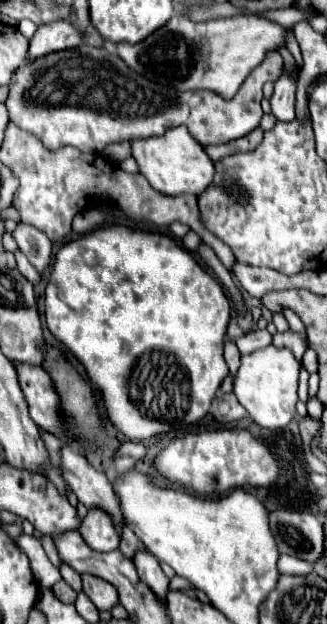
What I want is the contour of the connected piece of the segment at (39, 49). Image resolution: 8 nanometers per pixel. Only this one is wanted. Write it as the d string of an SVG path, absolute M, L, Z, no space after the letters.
M62 20L40 26L38 32L34 34L34 38L30 40L28 62L42 58L46 54L52 54L52 52L72 50L72 48L80 46L82 42L84 42L84 38L78 36L78 32L74 32L74 28L70 28L70 24L66 24Z

